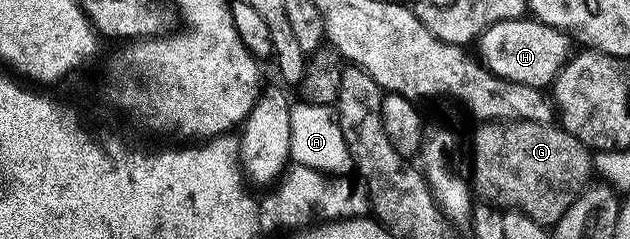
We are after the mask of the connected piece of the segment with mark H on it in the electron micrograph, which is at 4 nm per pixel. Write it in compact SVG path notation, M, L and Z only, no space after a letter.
M528 17L493 25L493 29L489 29L478 39L477 48L479 47L478 54L483 66L488 67L499 79L508 79L517 85L547 89L571 62L571 43L573 44L572 36L567 32Z

